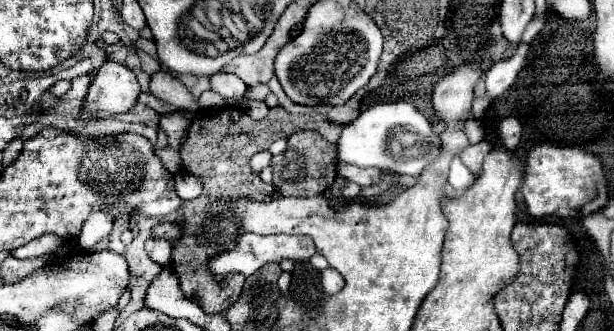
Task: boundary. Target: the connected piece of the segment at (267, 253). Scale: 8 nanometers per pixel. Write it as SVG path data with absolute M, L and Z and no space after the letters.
M244 233L244 237L238 241L238 247L232 251L226 251L210 261L210 269L216 275L226 275L232 271L244 273L250 277L258 269L267 263L280 263L284 259L290 259L294 263L298 261L308 261L316 253L314 241L310 241L308 235L256 235L256 233Z

